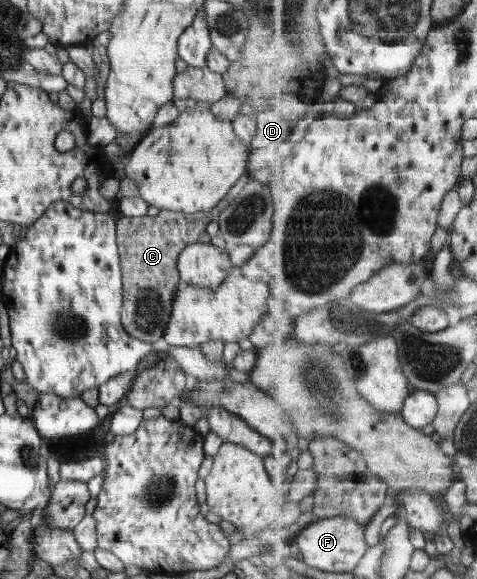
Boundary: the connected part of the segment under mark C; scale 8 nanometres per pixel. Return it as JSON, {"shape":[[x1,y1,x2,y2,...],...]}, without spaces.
{"shape":[[163,209,156,216,116,219,116,244,122,272,121,324,129,335,160,343,173,307,173,295,181,283,177,259,189,245,199,241,205,226,215,220,211,211,183,213]]}

